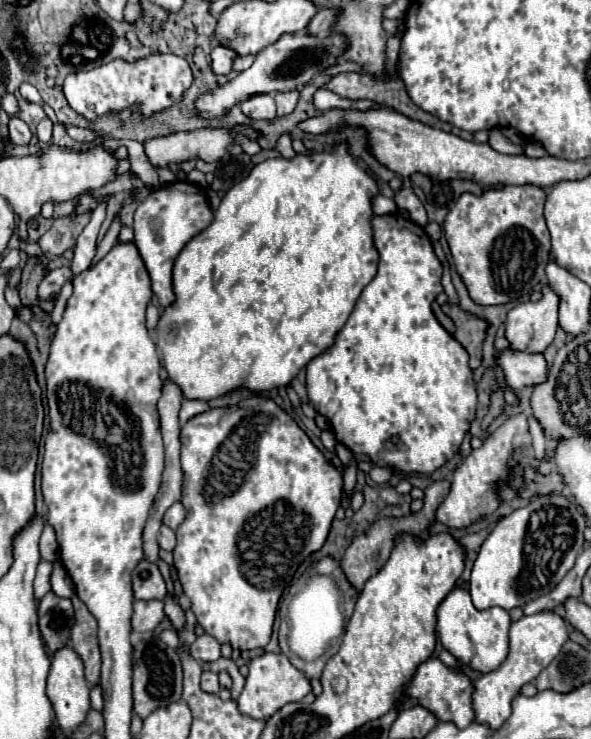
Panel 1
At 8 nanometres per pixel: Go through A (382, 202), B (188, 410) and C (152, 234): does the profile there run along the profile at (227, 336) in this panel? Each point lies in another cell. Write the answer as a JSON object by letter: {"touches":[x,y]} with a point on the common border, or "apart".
{"A":{"touches":[370,203]},"B":{"touches":[196,399]},"C":{"touches":[178,255]}}

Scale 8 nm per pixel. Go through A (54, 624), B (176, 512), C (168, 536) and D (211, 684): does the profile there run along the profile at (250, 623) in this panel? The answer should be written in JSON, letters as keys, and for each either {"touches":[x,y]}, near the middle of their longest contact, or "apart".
{"A":"apart","B":{"touches":[184,515]},"C":{"touches":[176,541]},"D":"apart"}

